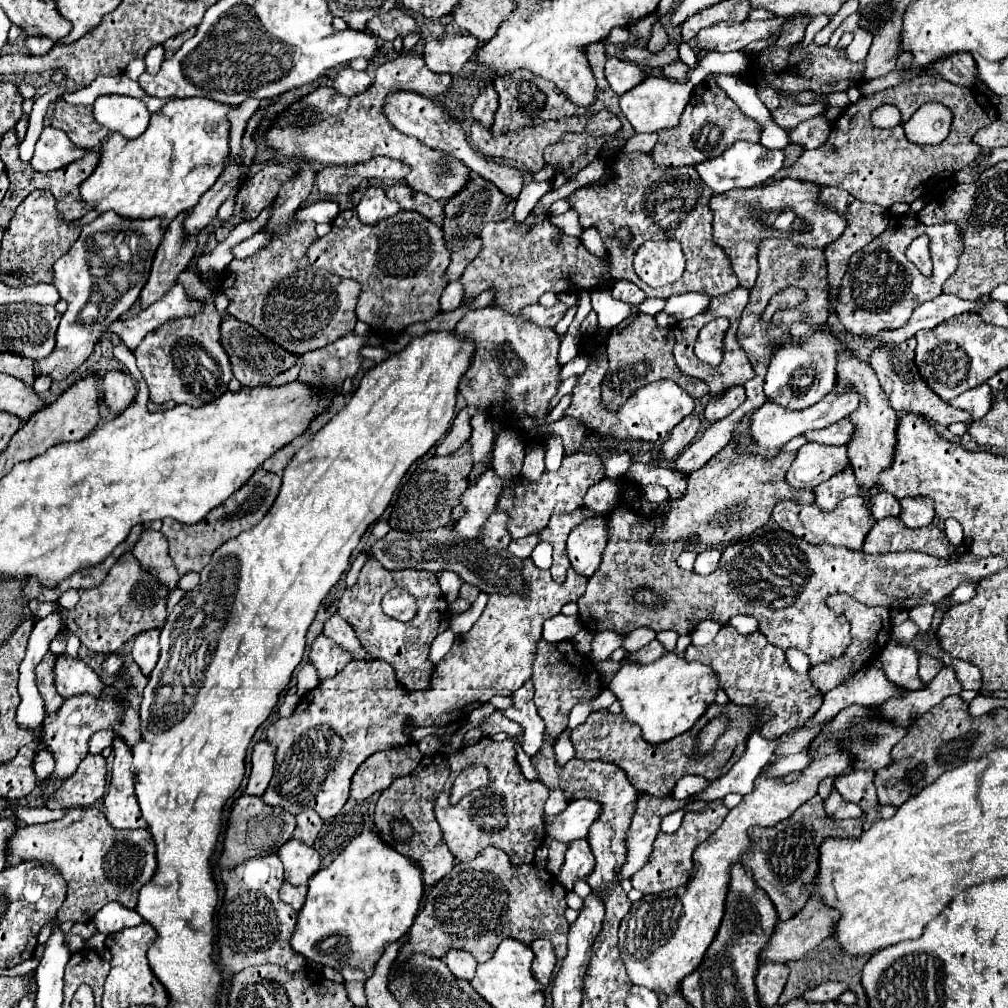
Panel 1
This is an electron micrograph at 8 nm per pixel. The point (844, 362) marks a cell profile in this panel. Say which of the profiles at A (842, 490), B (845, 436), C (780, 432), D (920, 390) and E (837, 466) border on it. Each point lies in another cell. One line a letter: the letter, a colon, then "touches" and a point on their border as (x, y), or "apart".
A: touches (856, 481)
B: touches (854, 424)
C: touches (855, 391)
D: touches (883, 389)
E: touches (848, 456)

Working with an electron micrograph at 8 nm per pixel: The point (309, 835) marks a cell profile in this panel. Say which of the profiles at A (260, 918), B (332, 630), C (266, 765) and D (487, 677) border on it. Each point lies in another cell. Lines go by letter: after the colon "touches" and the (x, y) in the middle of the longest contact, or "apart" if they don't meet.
A: apart
B: apart
C: apart
D: touches (314, 810)

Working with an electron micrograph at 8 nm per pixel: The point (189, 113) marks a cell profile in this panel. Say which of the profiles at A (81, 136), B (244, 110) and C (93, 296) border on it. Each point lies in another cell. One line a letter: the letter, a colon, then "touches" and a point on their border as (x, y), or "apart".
A: touches (104, 140)
B: touches (230, 130)
C: touches (136, 218)

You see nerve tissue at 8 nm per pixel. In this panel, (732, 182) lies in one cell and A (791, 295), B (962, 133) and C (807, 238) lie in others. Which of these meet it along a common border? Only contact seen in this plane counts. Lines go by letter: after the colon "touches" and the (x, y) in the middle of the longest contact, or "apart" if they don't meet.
A: apart
B: touches (773, 175)
C: touches (740, 188)

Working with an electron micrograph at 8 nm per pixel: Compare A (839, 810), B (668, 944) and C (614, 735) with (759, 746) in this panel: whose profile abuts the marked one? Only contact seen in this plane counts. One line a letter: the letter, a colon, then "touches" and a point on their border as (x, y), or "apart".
A: apart
B: touches (753, 783)
C: touches (735, 762)

